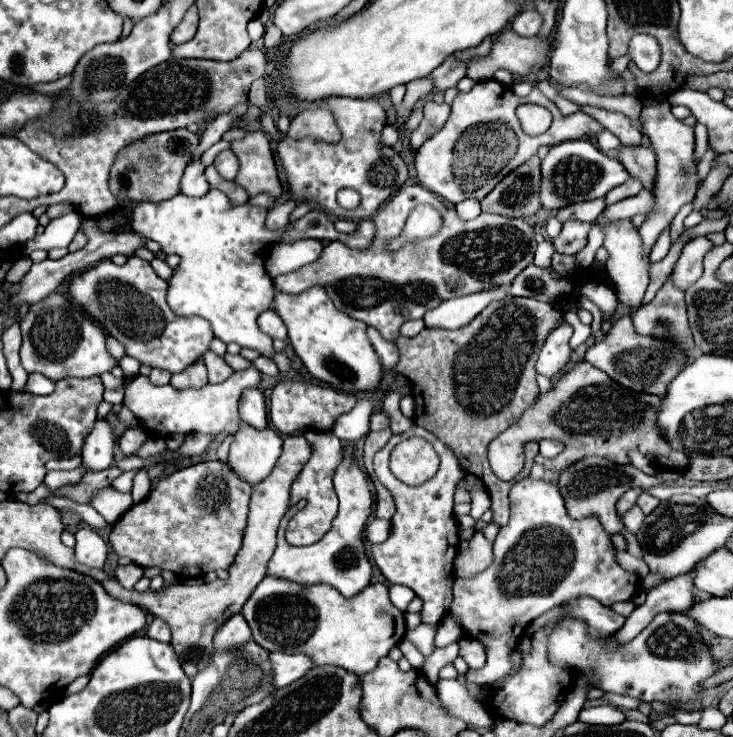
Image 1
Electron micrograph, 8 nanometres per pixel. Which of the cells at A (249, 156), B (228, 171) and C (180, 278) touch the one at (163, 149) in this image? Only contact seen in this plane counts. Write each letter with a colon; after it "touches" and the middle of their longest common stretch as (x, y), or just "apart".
A: apart
B: apart
C: touches (156, 201)

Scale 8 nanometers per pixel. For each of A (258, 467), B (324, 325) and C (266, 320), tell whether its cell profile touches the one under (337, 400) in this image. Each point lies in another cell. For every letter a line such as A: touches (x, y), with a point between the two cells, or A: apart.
A: touches (276, 430)
B: touches (332, 386)
C: apart

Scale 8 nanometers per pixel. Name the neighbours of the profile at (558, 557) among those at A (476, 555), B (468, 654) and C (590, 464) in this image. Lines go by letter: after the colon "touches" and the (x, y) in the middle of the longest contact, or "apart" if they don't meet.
A: touches (480, 571)
B: touches (483, 649)
C: touches (582, 517)

